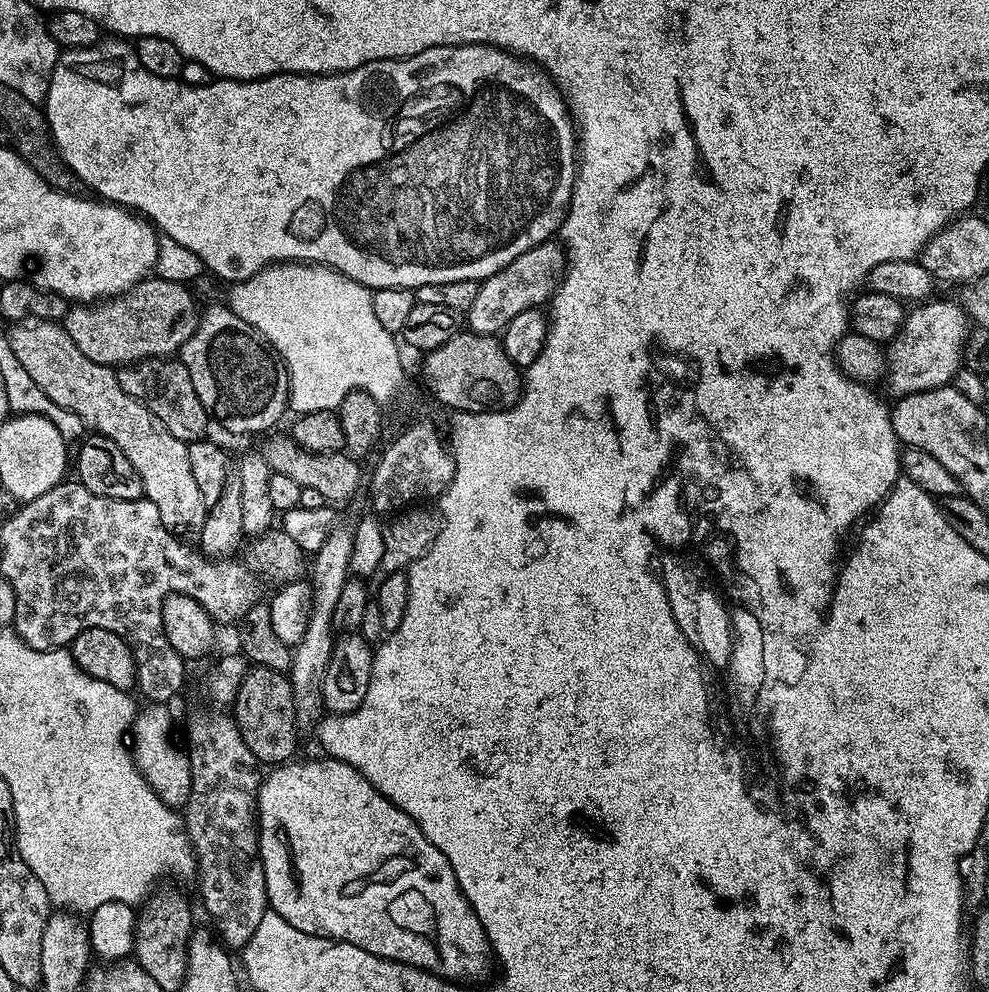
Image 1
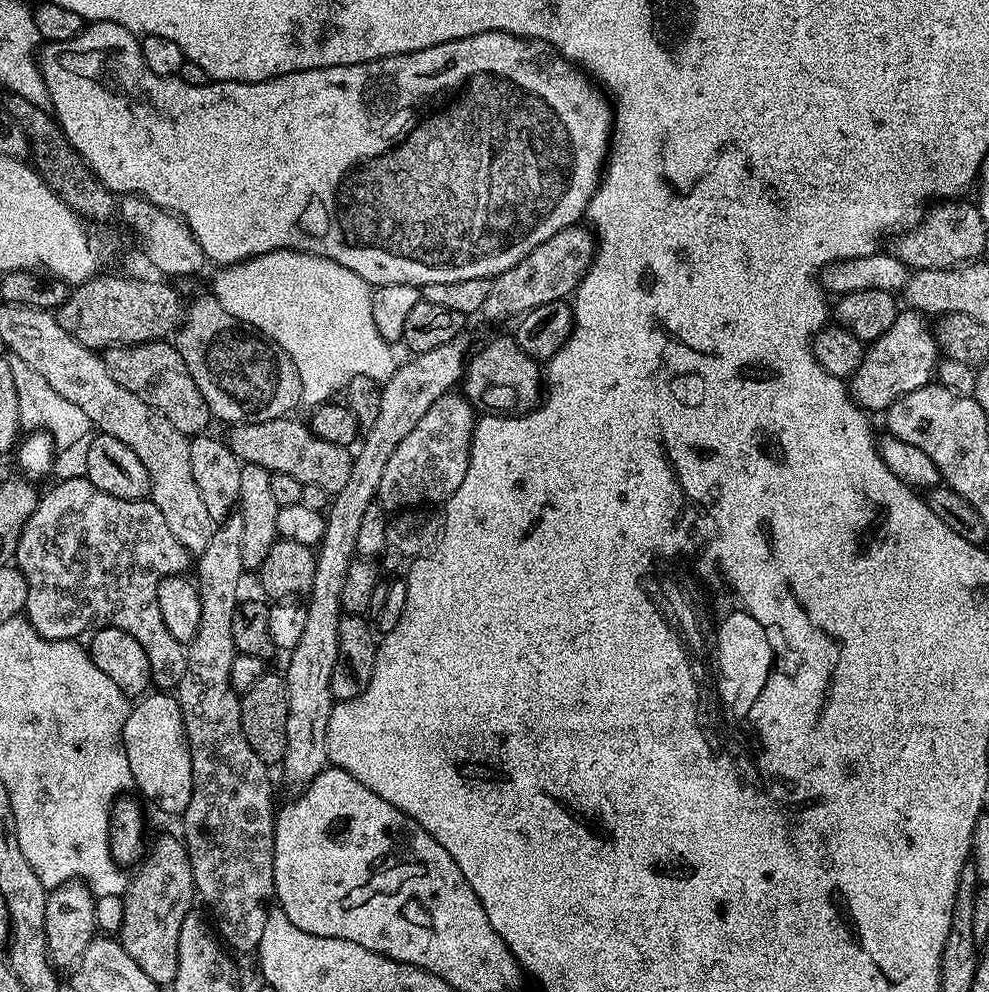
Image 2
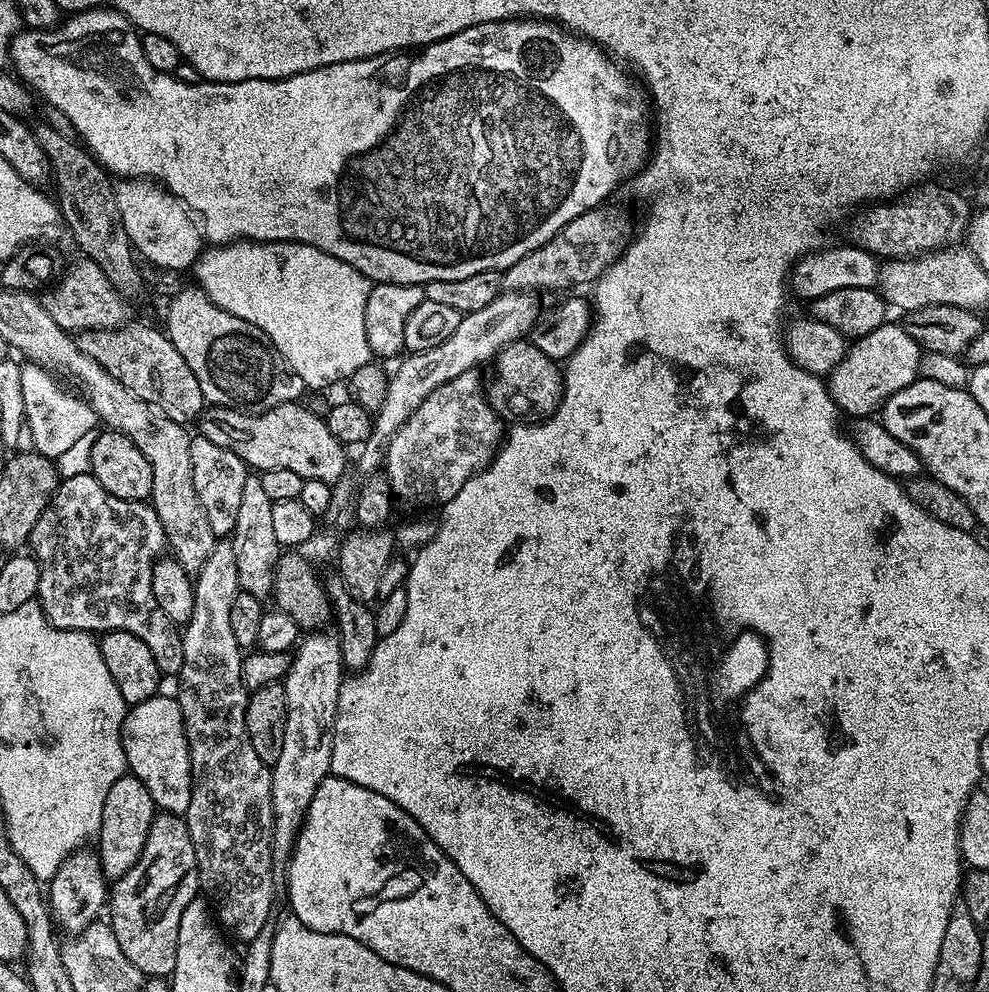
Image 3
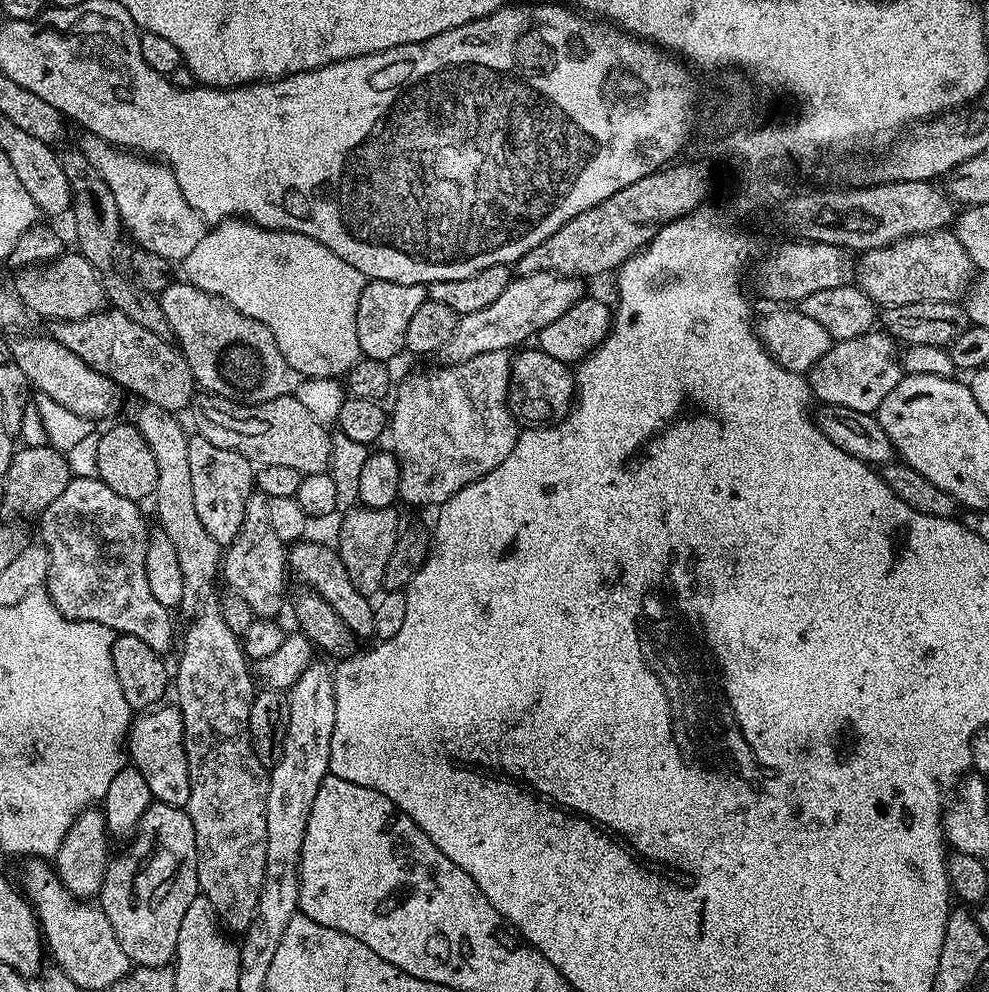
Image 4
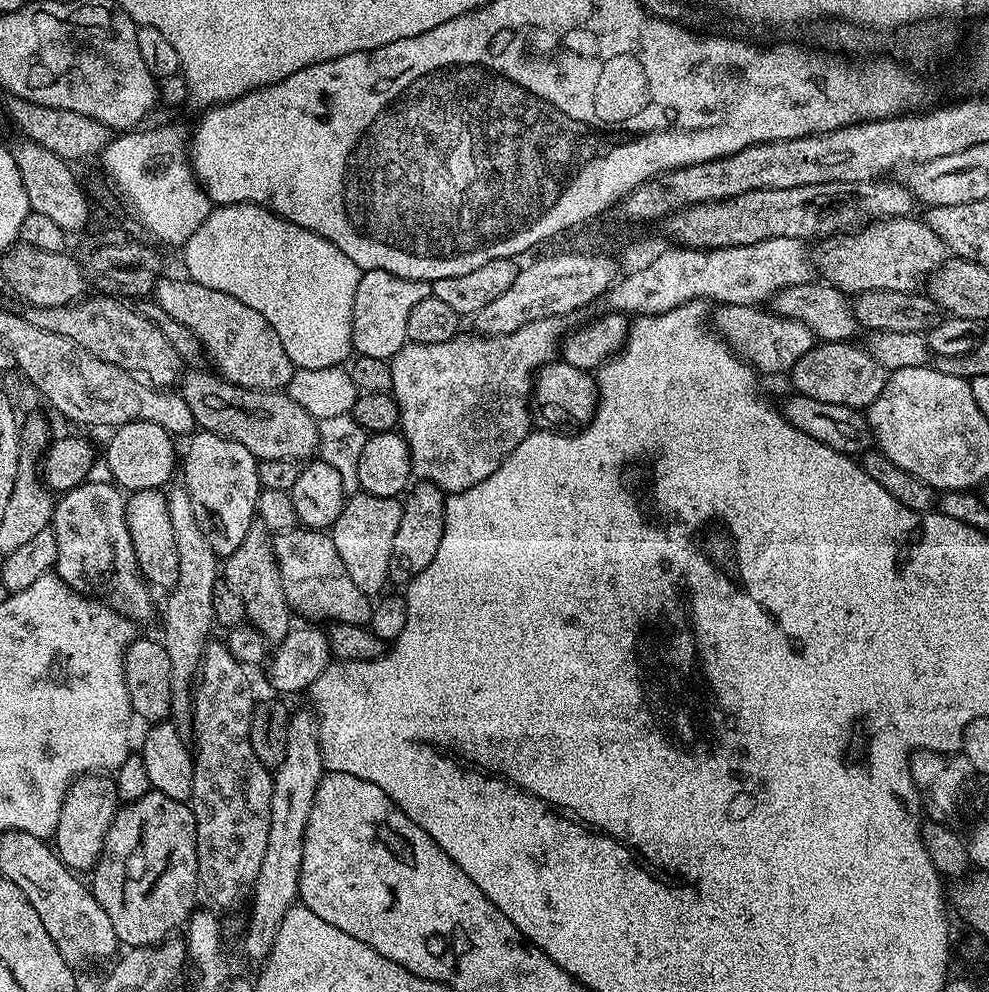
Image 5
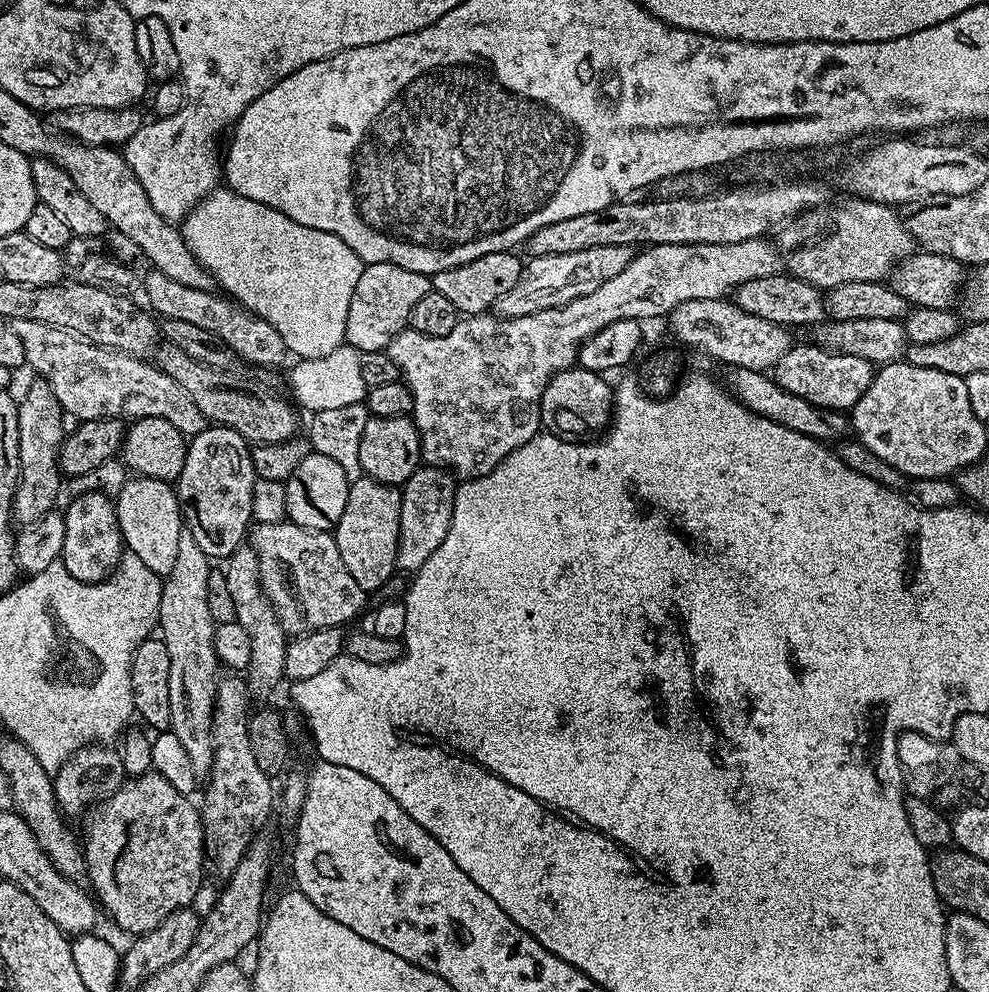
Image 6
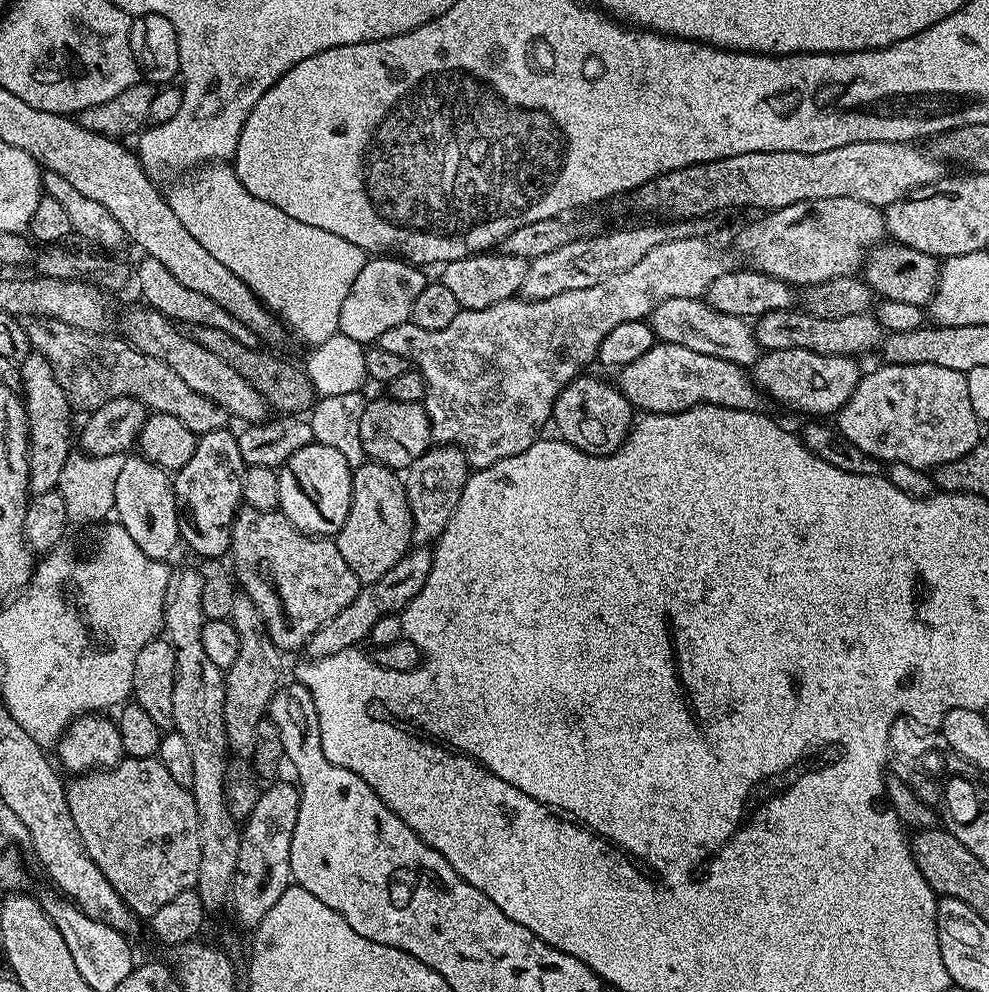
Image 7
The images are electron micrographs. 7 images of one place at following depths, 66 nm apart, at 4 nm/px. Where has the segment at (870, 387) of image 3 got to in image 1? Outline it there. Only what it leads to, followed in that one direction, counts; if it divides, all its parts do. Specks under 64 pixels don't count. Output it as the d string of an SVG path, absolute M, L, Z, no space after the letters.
M953 299L920 302L907 313L895 340L886 348L886 381L893 397L951 385L962 367L964 341L970 331L967 312Z

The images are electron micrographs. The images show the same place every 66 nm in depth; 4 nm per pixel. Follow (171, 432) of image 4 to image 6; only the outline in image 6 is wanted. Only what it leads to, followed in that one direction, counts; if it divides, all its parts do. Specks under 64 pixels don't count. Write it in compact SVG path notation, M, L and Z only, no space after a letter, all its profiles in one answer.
M181 531L178 538L178 555L174 561L174 570L163 581L162 602L160 603L160 619L158 621L158 636L164 641L166 654L170 654L170 731L182 742L194 774L198 778L207 777L214 762L214 734L212 733L212 715L216 709L216 682L218 679L218 661L214 650L214 634L216 625L210 618L210 574L213 565L208 565L210 558L194 542L194 538L187 532Z

